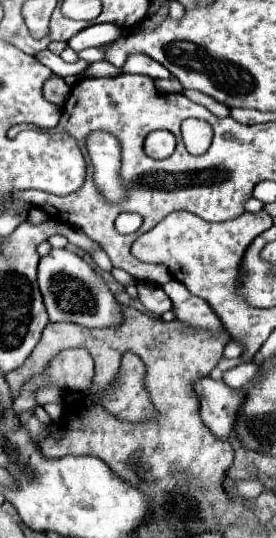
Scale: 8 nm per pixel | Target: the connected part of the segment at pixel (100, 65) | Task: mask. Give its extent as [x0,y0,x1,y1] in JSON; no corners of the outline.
[86,60,120,76]

